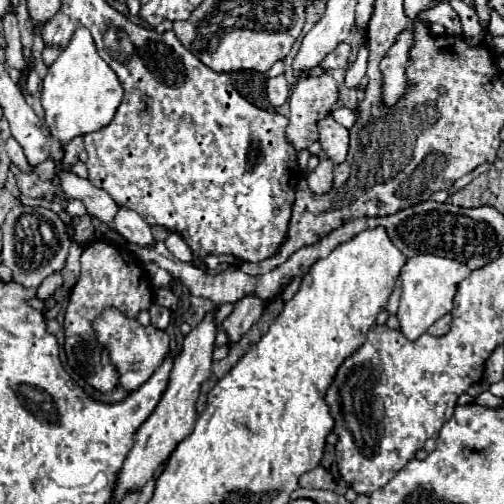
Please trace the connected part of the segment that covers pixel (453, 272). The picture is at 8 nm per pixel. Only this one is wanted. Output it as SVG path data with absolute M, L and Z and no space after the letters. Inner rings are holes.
M422 254L410 258L402 272L402 296L400 296L400 308L398 308L398 320L400 320L400 330L408 340L416 340L420 334L424 334L438 318L442 318L446 312L452 310L452 298L456 294L458 284L470 276L468 266L450 260L450 258L440 258L432 254Z

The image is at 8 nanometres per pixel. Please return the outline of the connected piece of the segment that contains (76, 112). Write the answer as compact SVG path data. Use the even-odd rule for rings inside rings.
M84 26L76 28L68 46L48 68L48 74L42 82L40 96L50 134L56 136L62 144L68 144L76 136L100 130L114 118L122 94L124 90L120 86L120 80L114 70L100 58L90 30Z

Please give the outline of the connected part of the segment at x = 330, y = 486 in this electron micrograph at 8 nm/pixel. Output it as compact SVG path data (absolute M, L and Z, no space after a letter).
M316 466L314 470L306 472L306 474L300 478L300 486L302 486L302 488L336 490L336 480L334 480L334 476L332 476L324 466Z

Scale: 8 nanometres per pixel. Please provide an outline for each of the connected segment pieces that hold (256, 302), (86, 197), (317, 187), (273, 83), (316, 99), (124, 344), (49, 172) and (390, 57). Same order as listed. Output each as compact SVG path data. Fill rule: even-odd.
M244 296L234 304L232 314L222 322L222 328L230 336L230 344L240 340L244 332L250 330L250 326L262 316L266 302L258 296Z
M58 170L59 186L68 200L80 200L90 216L110 224L116 216L116 202L102 188L96 188L90 180L80 178L70 170Z
M322 158L320 164L306 176L310 190L316 194L328 192L332 188L332 178L334 178L332 170L334 170L334 164L328 162L328 158Z
M276 76L276 78L268 78L266 92L268 92L268 100L272 106L282 106L288 100L290 86L284 76Z
M326 72L324 76L310 76L298 80L290 94L290 124L286 128L286 138L296 150L304 150L310 142L318 140L318 120L332 112L338 100L336 80Z
M116 308L102 310L96 316L92 328L96 332L98 342L108 350L110 362L120 374L118 384L126 392L134 392L136 388L140 388L154 374L154 370L162 364L162 360L166 358L166 354L170 350L170 338L168 338L168 334L164 330L158 330L152 324L150 326L142 326L138 320L124 316Z
M46 160L46 162L42 162L40 166L36 166L36 174L38 174L38 178L40 180L44 180L44 182L50 182L54 176L56 176L56 164L52 162L52 160Z
M404 30L396 36L396 42L390 46L390 50L380 62L384 106L394 106L410 88L410 82L406 78L406 66L410 60L412 46L414 46L414 32Z

